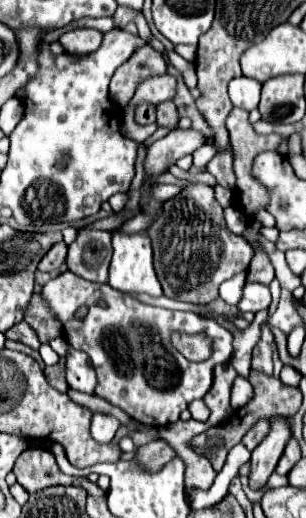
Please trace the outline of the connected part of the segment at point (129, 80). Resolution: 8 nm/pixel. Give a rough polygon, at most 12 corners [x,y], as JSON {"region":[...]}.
{"region":[[141,46],[117,68],[111,100],[125,106],[139,82],[167,74],[163,54]]}

